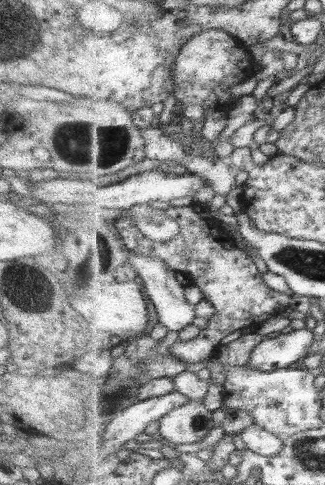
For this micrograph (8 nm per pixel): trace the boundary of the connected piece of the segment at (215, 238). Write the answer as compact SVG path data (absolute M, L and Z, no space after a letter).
M191 203L188 206L166 209L168 215L176 218L180 224L180 233L170 241L158 242L148 239L135 226L131 217L115 217L111 223L109 246L119 251L133 251L148 257L159 257L168 264L170 269L176 270L190 278L194 286L203 291L215 312L208 319L205 327L199 330L195 338L188 341L176 340L169 346L168 352L180 358L180 361L200 363L216 356L220 341L244 327L259 329L264 322L277 316L283 307L292 303L292 297L270 289L262 281L262 273L254 265L246 250L238 249L231 233L225 231L221 222L214 219L206 206Z

